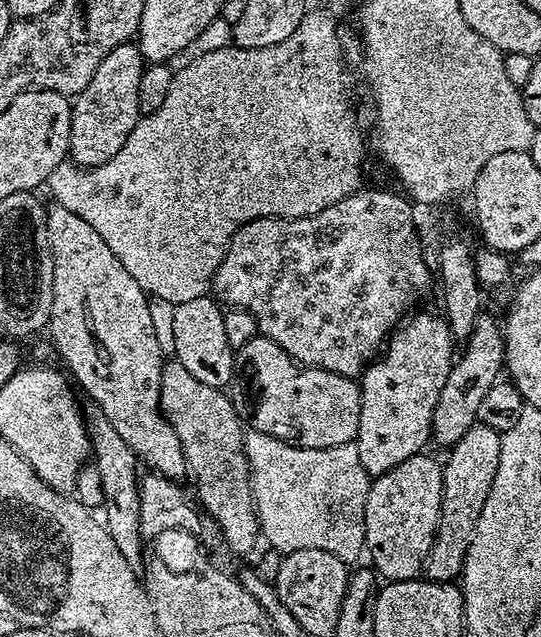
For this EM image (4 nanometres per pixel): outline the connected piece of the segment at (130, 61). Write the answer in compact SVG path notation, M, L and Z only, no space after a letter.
M134 41L121 44L101 60L93 80L85 84L71 104L71 148L69 158L80 168L94 168L113 160L129 140L129 132L140 120L141 76L145 69L143 53Z

